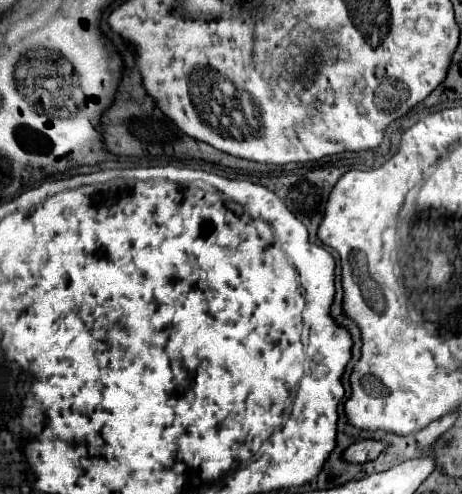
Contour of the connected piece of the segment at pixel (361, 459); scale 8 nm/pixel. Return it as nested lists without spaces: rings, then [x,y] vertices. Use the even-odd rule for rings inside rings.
[[[361,439],[357,443],[351,443],[351,447],[347,447],[343,451],[343,461],[347,463],[365,463],[369,459],[375,459],[381,451],[383,451],[383,443],[381,441],[373,441],[373,439]]]

